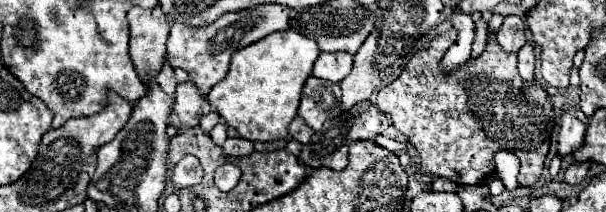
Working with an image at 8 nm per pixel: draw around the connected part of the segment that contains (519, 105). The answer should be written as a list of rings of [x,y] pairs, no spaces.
[[[450,29],[448,33],[436,37],[430,49],[416,53],[410,59],[410,63],[404,67],[400,77],[392,81],[388,87],[384,87],[382,91],[378,91],[376,107],[382,113],[390,115],[396,129],[400,129],[408,137],[408,141],[416,147],[422,165],[420,173],[424,183],[428,185],[430,185],[430,177],[432,179],[448,177],[462,185],[474,185],[482,181],[494,171],[494,153],[498,149],[510,149],[518,157],[522,157],[518,183],[524,187],[534,185],[542,173],[544,159],[550,147],[550,133],[554,127],[554,113],[548,95],[542,91],[538,81],[534,81],[534,85],[526,85],[518,77],[516,55],[506,53],[490,35],[488,35],[488,47],[478,59],[470,59],[458,71],[450,75],[442,75],[438,63],[454,41],[456,41],[456,29]]]

